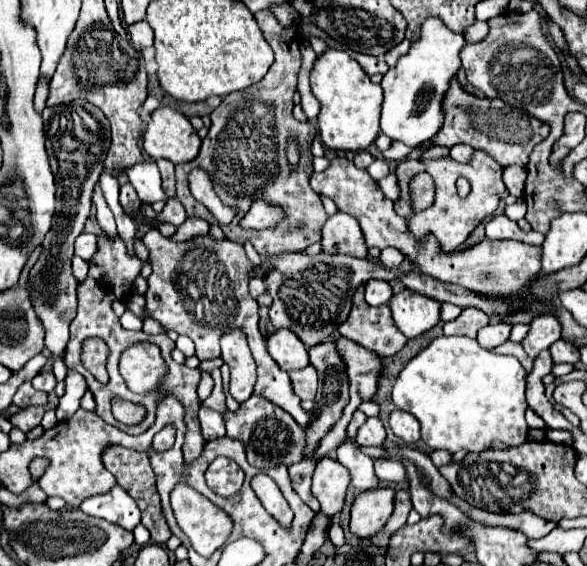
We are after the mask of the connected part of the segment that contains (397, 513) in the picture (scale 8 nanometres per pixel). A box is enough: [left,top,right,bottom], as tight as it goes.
[384,490,412,534]

